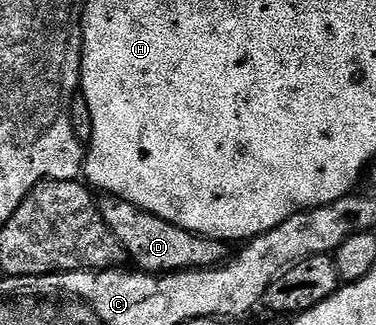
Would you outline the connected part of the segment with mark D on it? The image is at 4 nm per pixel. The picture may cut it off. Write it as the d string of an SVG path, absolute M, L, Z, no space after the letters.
M103 196L98 204L105 224L123 245L126 257L132 258L142 273L162 276L179 274L182 270L208 270L222 266L229 257L228 247L219 239L203 238L185 228L177 228L177 224L169 224L169 220L161 220L153 212L145 212L125 200Z

